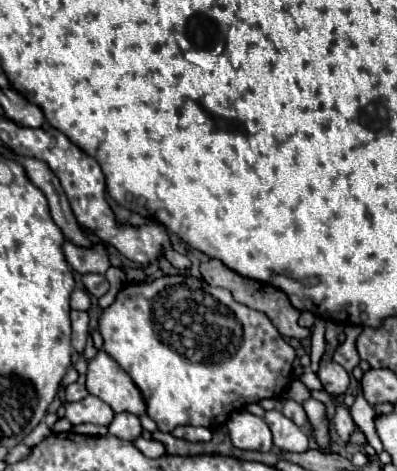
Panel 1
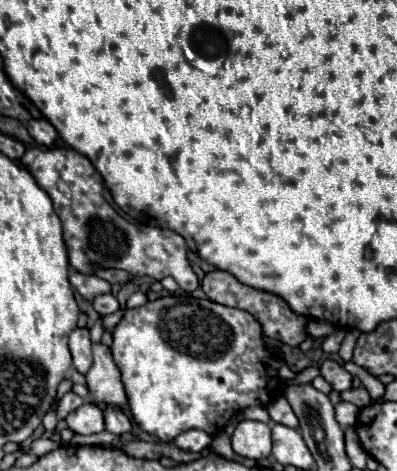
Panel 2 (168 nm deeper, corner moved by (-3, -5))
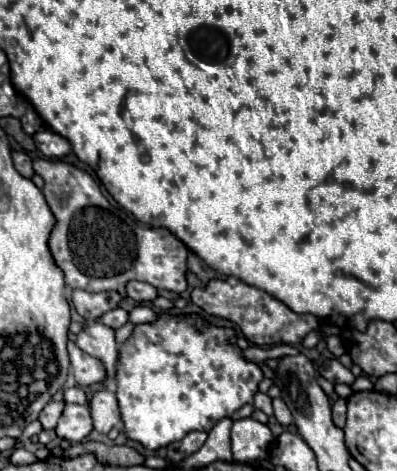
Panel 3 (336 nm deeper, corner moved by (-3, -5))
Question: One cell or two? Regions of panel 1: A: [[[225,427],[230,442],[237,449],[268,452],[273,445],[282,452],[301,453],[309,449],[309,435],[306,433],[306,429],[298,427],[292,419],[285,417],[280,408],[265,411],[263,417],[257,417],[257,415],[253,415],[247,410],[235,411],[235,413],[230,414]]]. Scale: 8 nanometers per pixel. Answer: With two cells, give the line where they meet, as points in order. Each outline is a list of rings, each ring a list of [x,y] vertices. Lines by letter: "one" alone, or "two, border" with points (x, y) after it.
A: two, border (263, 417), (271, 433), (273, 444)

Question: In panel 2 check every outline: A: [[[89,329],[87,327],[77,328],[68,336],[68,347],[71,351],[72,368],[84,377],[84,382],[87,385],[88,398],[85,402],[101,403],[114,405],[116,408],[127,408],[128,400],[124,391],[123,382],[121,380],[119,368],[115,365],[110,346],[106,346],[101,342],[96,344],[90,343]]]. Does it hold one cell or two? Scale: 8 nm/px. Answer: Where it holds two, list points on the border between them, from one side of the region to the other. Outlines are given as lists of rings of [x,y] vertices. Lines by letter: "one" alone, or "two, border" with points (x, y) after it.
A: two, border (91, 344), (93, 360), (85, 376)

